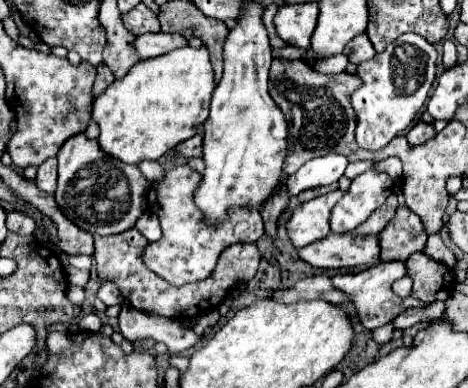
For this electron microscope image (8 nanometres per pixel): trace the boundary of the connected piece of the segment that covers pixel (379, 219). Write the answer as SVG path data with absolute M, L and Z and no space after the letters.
M392 193L392 195L384 201L382 207L378 207L360 227L356 227L356 229L352 231L352 235L376 235L376 233L380 233L380 231L386 227L386 223L392 219L392 215L396 213L396 207L398 207L398 199L396 199L396 195Z

